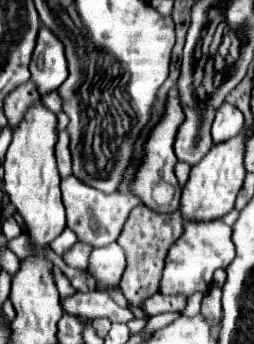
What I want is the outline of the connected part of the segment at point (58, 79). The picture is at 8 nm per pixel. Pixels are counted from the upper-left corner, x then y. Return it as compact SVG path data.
M45 26L39 30L29 70L31 70L31 80L35 80L35 86L41 96L57 90L67 78L67 60L63 44Z

